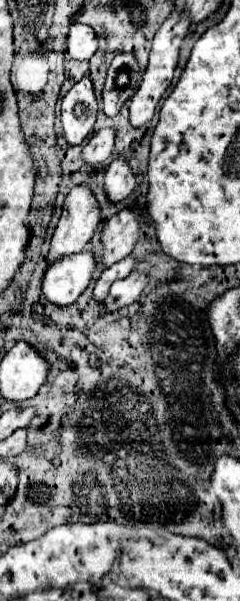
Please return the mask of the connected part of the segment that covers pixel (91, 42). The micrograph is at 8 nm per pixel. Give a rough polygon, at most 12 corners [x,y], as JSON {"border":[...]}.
{"border":[[70,25],[68,53],[88,61],[98,37],[88,25]]}

